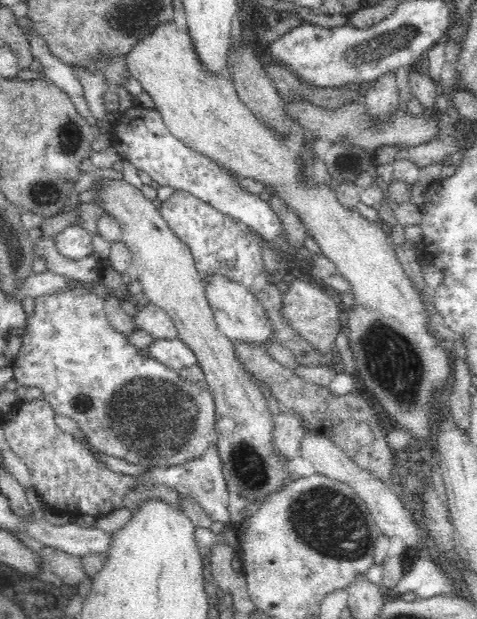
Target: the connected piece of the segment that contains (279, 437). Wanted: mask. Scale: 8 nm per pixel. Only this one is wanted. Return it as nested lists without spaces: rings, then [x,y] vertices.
[[[281,411],[274,416],[273,448],[285,462],[297,457],[301,449],[301,439],[305,435],[303,416],[293,411]]]

